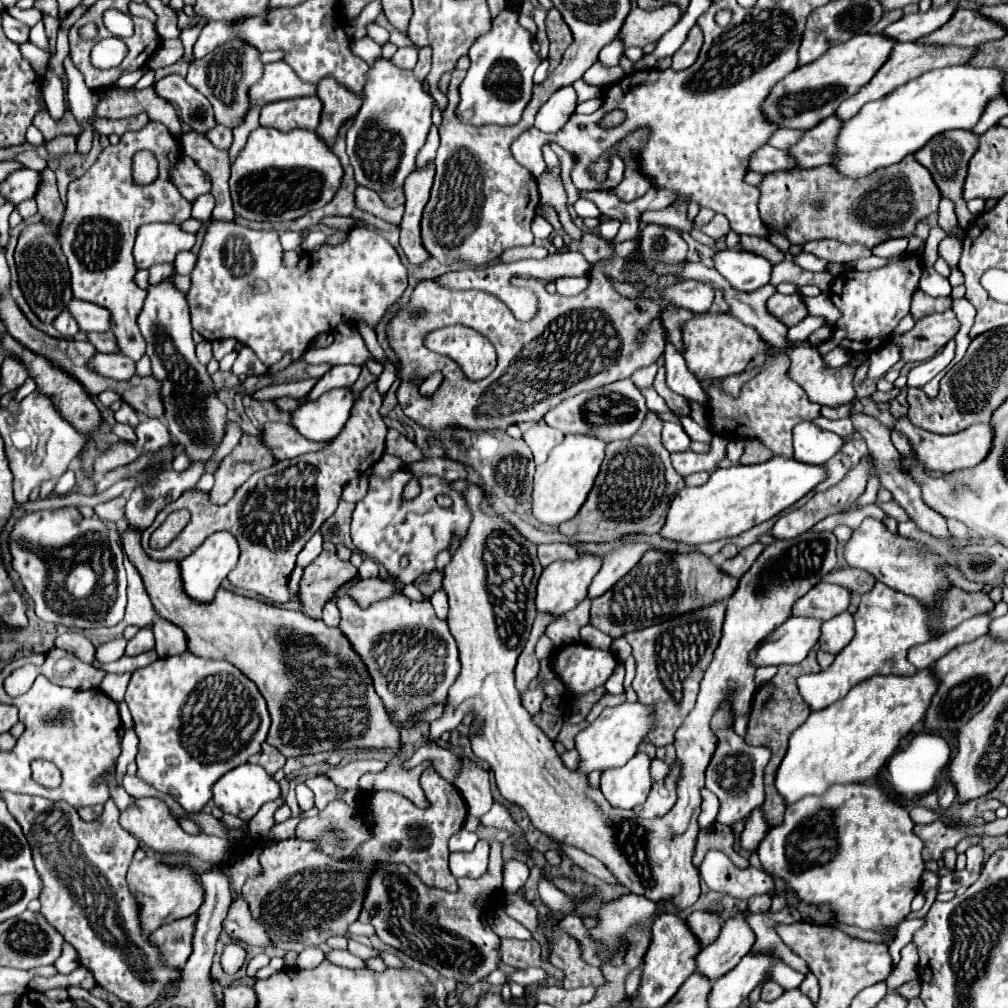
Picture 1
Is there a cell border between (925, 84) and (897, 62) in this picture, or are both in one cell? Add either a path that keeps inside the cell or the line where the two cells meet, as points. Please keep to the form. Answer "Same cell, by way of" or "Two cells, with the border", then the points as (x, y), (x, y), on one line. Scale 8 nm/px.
Two cells, with the border (864, 106), (866, 103), (882, 99), (882, 97), (889, 95), (898, 87), (903, 87), (906, 83), (917, 79), (924, 73), (939, 68), (965, 64)

